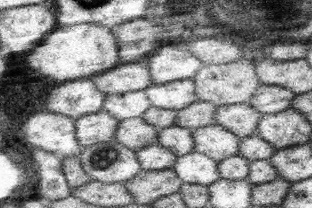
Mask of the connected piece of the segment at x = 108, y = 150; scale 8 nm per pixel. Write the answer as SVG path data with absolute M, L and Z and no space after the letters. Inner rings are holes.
M116 140L83 148L79 159L84 170L92 176L92 181L126 182L143 170L136 150Z

